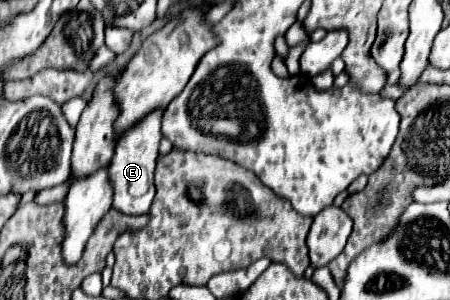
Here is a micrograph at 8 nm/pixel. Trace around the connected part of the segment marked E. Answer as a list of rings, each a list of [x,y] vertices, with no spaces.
[[[163,111],[149,113],[143,121],[139,121],[135,127],[125,131],[121,139],[117,141],[115,155],[109,163],[109,183],[113,189],[113,209],[125,213],[125,215],[143,215],[149,213],[153,197],[155,197],[155,185],[153,185],[153,171],[157,163],[157,149],[161,141],[161,115]]]

